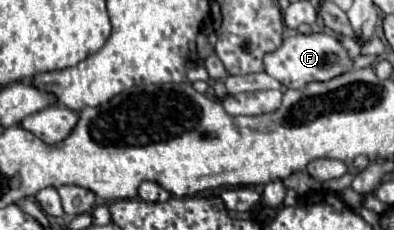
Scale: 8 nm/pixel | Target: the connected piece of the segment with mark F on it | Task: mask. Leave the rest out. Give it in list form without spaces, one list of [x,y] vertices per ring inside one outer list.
[[[296,33],[292,37],[286,37],[284,43],[264,57],[264,65],[268,75],[278,79],[288,89],[304,89],[310,81],[330,81],[346,71],[352,69],[352,59],[348,57],[348,51],[344,45],[334,37],[326,33]]]

